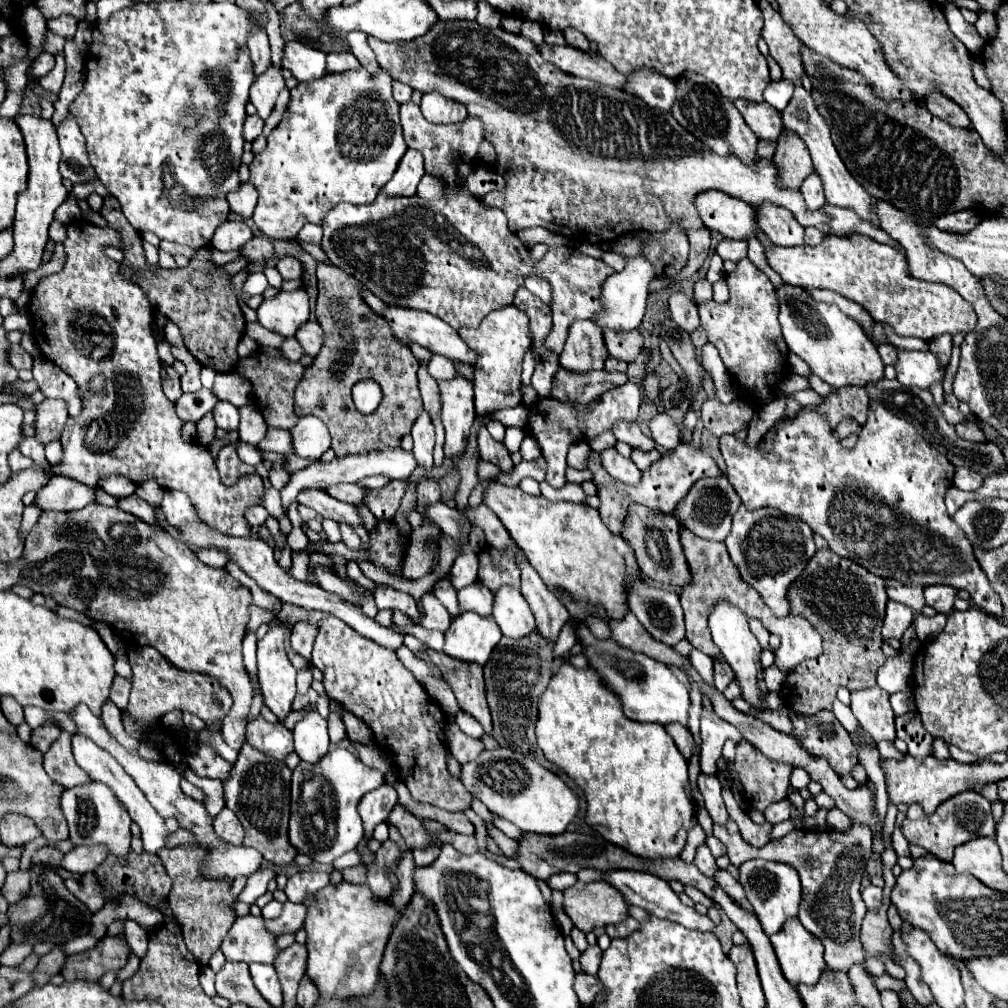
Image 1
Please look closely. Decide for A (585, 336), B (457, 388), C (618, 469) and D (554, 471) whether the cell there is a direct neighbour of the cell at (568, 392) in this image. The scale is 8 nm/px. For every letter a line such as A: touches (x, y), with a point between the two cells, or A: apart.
A: touches (580, 371)
B: apart
C: apart
D: touches (567, 401)

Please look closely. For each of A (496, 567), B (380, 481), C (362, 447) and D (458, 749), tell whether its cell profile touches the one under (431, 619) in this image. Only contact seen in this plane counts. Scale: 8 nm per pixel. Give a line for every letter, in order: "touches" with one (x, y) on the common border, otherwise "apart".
A: apart
B: apart
C: apart
D: apart

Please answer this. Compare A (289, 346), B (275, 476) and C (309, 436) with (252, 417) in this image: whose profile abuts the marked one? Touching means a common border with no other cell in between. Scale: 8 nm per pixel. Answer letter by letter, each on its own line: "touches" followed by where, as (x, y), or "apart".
A: apart
B: apart
C: apart

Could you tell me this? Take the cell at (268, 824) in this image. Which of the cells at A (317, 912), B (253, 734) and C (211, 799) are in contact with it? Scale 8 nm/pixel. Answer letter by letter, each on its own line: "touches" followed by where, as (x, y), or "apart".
A: apart
B: touches (263, 753)
C: touches (222, 795)

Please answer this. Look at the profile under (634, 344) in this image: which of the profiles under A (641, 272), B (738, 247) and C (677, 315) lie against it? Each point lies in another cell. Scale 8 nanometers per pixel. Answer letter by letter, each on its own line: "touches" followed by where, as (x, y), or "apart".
A: touches (620, 330)
B: apart
C: apart

